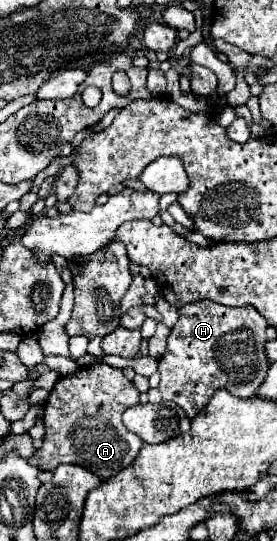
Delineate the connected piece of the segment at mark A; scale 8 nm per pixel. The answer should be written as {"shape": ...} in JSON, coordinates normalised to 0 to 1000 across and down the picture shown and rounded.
{"shape":[[[339,671],[267,693],[217,697],[159,749],[159,823],[101,852],[152,871],[195,871],[217,856],[274,856],[361,885],[404,882],[419,871],[462,863],[513,826],[505,808],[433,782],[455,752],[498,745],[498,734],[505,723],[448,697],[440,682],[383,671]]]}

